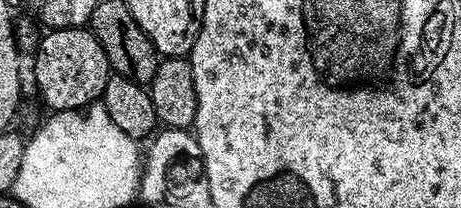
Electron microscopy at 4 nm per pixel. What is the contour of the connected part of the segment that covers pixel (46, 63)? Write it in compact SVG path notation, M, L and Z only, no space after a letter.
M87 27L45 31L34 49L34 55L36 61L32 64L32 72L36 75L36 88L48 110L65 112L87 108L103 97L110 75L108 59L102 46L98 46L98 38L94 38Z

